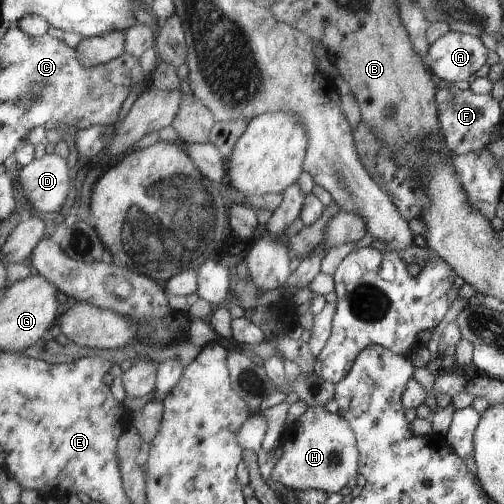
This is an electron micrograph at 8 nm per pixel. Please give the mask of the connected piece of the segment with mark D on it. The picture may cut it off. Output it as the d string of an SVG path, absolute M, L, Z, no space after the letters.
M45 154L19 169L19 183L32 211L59 212L75 189L75 174L63 155Z

